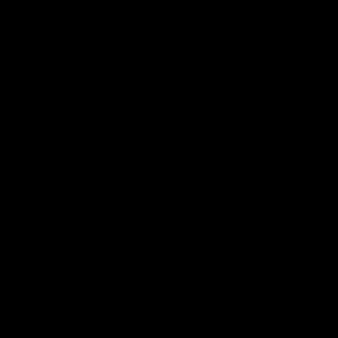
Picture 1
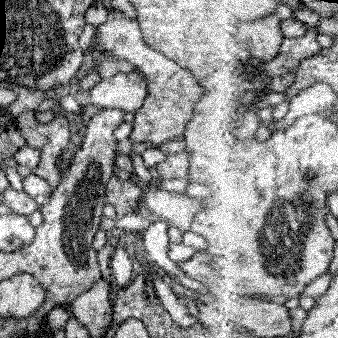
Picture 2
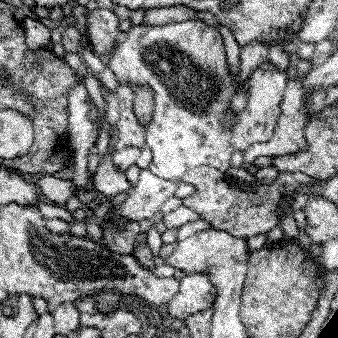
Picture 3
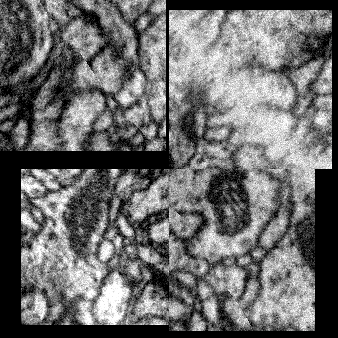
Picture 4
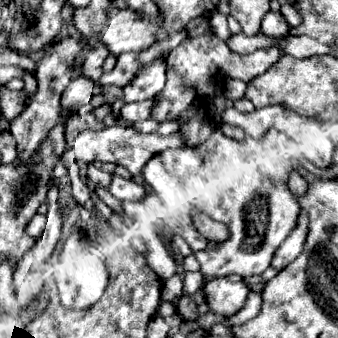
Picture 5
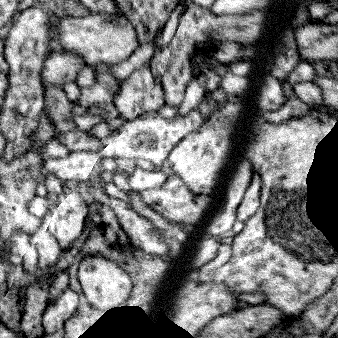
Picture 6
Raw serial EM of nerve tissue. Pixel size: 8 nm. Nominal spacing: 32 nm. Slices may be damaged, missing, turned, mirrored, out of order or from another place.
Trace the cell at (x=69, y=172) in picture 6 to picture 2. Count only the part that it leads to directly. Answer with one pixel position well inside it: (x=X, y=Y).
(x=177, y=209)

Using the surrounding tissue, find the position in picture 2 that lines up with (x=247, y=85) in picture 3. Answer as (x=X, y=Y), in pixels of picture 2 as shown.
(x=323, y=182)

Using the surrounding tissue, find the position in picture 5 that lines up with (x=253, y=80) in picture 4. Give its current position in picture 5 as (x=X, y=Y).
(x=287, y=115)

